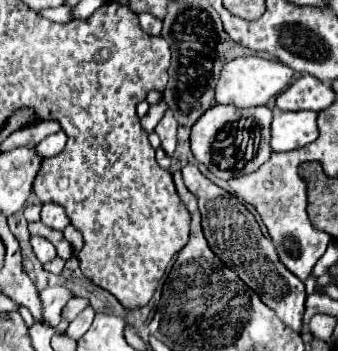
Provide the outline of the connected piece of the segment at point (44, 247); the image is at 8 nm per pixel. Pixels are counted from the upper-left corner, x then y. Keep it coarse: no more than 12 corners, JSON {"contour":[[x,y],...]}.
{"contour":[[33,236],[31,246],[41,264],[57,256],[55,246]]}

